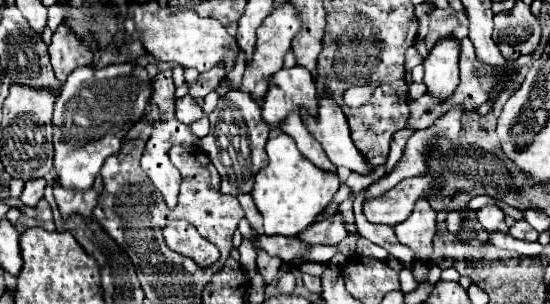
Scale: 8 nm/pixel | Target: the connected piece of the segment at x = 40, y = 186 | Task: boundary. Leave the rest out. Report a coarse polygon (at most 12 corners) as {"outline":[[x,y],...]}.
{"outline":[[27,180],[23,194],[25,206],[35,206],[43,198],[47,180]]}

